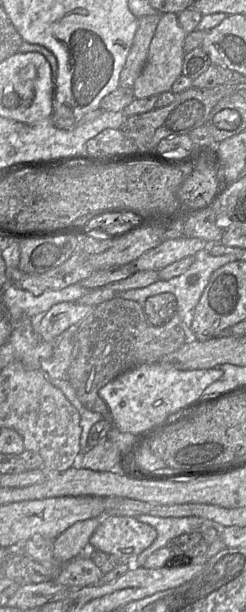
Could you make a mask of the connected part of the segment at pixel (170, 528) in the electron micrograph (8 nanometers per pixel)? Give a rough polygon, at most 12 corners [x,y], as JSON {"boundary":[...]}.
{"boundary":[[138,515],[137,520],[154,527],[155,541],[135,559],[143,567],[156,550],[181,534],[208,528],[222,530],[212,520],[189,517]]}

